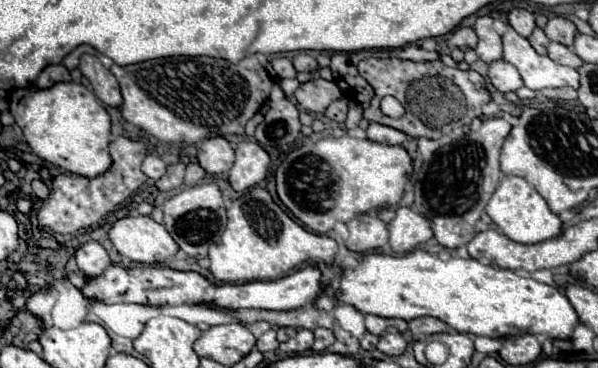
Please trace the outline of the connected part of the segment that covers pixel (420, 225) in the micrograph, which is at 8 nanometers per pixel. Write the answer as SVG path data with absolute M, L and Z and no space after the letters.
M399 207L395 219L387 227L393 253L409 253L413 247L433 237L429 221L409 207Z

